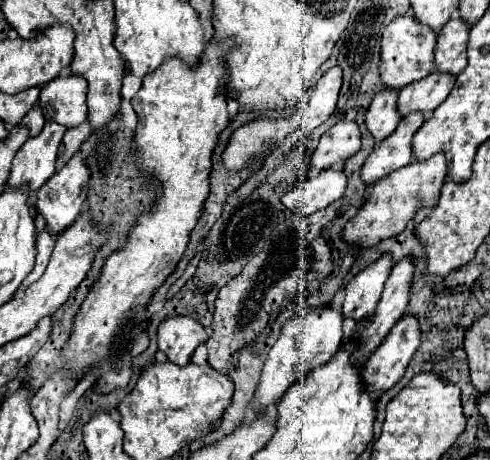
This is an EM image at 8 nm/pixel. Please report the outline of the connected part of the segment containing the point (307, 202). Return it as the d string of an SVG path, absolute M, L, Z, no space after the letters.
M326 169L318 173L314 179L298 181L282 197L282 203L294 215L312 215L340 199L344 195L344 189L346 189L344 171Z

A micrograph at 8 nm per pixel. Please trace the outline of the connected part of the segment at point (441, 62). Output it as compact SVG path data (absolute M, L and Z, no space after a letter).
M460 17L450 19L436 33L434 69L440 73L458 75L466 67L466 43L468 43L468 25L464 25Z

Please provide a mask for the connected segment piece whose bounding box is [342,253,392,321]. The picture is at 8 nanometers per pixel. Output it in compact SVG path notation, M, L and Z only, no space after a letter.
M384 253L376 263L360 271L344 289L346 299L344 299L342 315L354 321L366 319L380 301L382 287L390 275L390 269L392 269L392 257Z

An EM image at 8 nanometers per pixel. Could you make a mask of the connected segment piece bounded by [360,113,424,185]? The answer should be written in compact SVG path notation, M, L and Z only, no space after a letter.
M410 113L408 117L402 117L396 131L390 137L386 137L384 143L374 147L374 151L370 153L360 171L360 177L366 185L374 185L374 181L380 181L378 177L386 177L388 173L412 161L410 141L422 123L424 123L422 113Z

